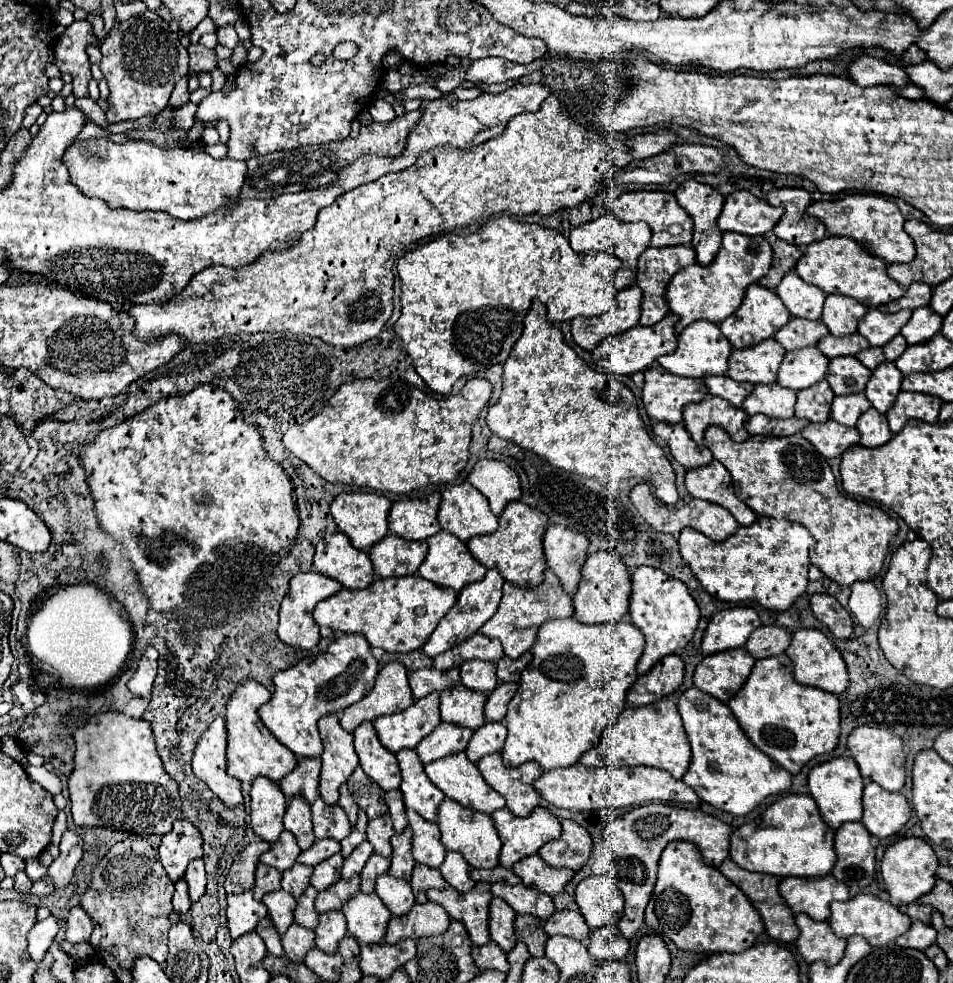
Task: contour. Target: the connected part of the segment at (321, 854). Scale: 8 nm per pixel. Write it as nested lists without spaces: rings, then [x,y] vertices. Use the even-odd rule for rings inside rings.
[[[322,838],[322,840],[314,840],[314,844],[300,852],[298,860],[300,864],[310,864],[310,866],[316,866],[318,862],[330,858],[332,854],[336,854],[340,850],[340,842],[338,840],[332,840],[332,838]]]

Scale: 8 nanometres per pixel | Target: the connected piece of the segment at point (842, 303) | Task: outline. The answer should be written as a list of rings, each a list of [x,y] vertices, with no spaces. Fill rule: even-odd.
[[[828,296],[822,312],[822,322],[834,336],[848,336],[856,332],[860,318],[868,312],[868,306],[850,296]]]

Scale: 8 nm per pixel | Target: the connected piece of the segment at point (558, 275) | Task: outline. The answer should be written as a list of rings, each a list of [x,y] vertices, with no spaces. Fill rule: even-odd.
[[[500,216],[490,220],[478,232],[466,236],[444,234],[406,252],[398,260],[402,314],[394,324],[394,330],[402,338],[404,350],[412,358],[412,366],[426,386],[448,396],[458,378],[502,364],[508,358],[514,342],[522,334],[522,318],[530,308],[532,298],[546,304],[550,322],[564,322],[576,316],[590,318],[614,308],[618,304],[614,288],[614,272],[618,266],[620,260],[606,252],[574,252],[568,238],[556,230],[540,224],[520,224],[508,216]]]

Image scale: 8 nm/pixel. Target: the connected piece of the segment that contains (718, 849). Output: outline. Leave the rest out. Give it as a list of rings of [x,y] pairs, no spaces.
[[[644,804],[612,820],[606,826],[602,836],[602,856],[606,862],[606,874],[614,878],[614,884],[622,890],[626,900],[624,916],[618,922],[622,934],[626,938],[632,938],[638,932],[638,928],[644,924],[644,910],[654,890],[660,854],[672,840],[694,842],[700,848],[704,860],[710,866],[718,868],[722,860],[728,856],[730,834],[732,828],[728,824],[702,812],[700,808],[690,810],[690,808],[678,808],[668,804]]]

